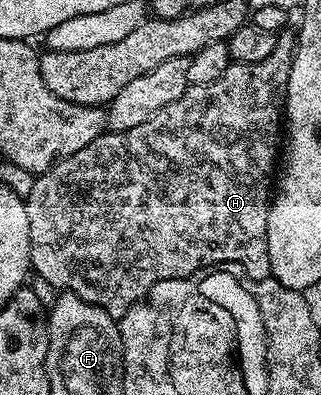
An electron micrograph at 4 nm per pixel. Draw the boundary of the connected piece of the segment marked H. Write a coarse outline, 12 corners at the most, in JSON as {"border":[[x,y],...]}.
{"border":[[294,34],[25,198],[31,271],[122,317],[271,278]]}

